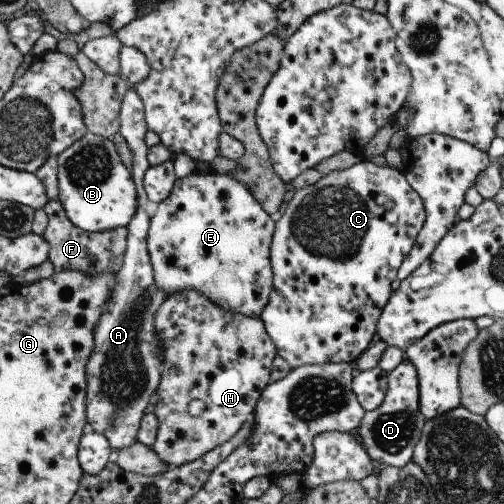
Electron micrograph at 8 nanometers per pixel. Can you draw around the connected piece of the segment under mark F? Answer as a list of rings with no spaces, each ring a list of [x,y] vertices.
[[[49,200],[43,209],[49,219],[42,236],[49,244],[49,259],[56,273],[78,271],[85,275],[96,275],[108,271],[116,274],[121,269],[127,245],[126,227],[89,233],[70,222],[59,200]]]

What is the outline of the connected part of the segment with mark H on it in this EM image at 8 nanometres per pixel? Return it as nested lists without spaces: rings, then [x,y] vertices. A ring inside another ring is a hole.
[[[194,289],[170,294],[160,305],[154,320],[157,337],[161,338],[163,346],[163,363],[157,388],[160,399],[154,410],[159,427],[152,448],[166,466],[179,467],[228,442],[253,418],[257,400],[268,383],[272,382],[270,372],[277,350],[260,317],[249,317],[221,308]],[[194,400],[205,404],[202,414],[198,416],[190,414],[190,402]]]

